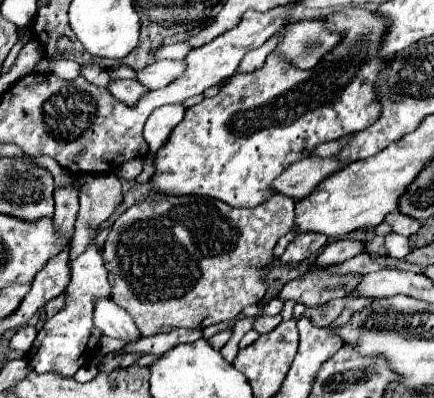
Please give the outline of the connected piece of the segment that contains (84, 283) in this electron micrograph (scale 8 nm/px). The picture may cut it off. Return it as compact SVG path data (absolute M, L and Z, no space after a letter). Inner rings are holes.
M92 240L86 252L72 262L72 282L66 290L68 290L66 306L56 316L44 322L28 354L30 366L38 374L56 372L64 378L72 378L78 368L88 365L89 361L96 356L97 344L102 333L92 324L92 310L98 298L110 296L110 284L108 284L108 272L102 262L102 250L98 250ZM34 354L36 354L36 362L34 362Z

